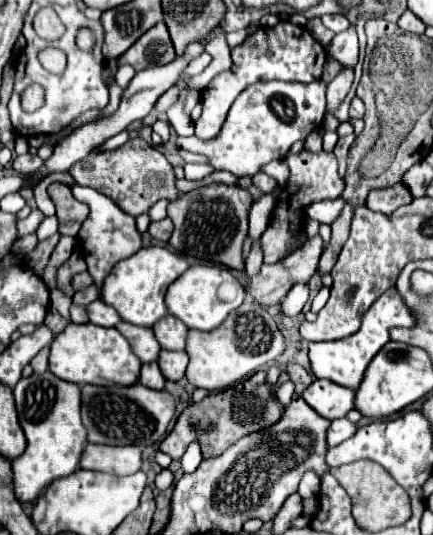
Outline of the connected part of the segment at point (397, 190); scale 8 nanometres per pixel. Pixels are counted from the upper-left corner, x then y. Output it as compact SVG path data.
M397 183L395 187L387 191L371 191L367 197L367 207L377 213L391 213L401 205L407 205L413 197L409 197L409 191L405 191L403 183Z

